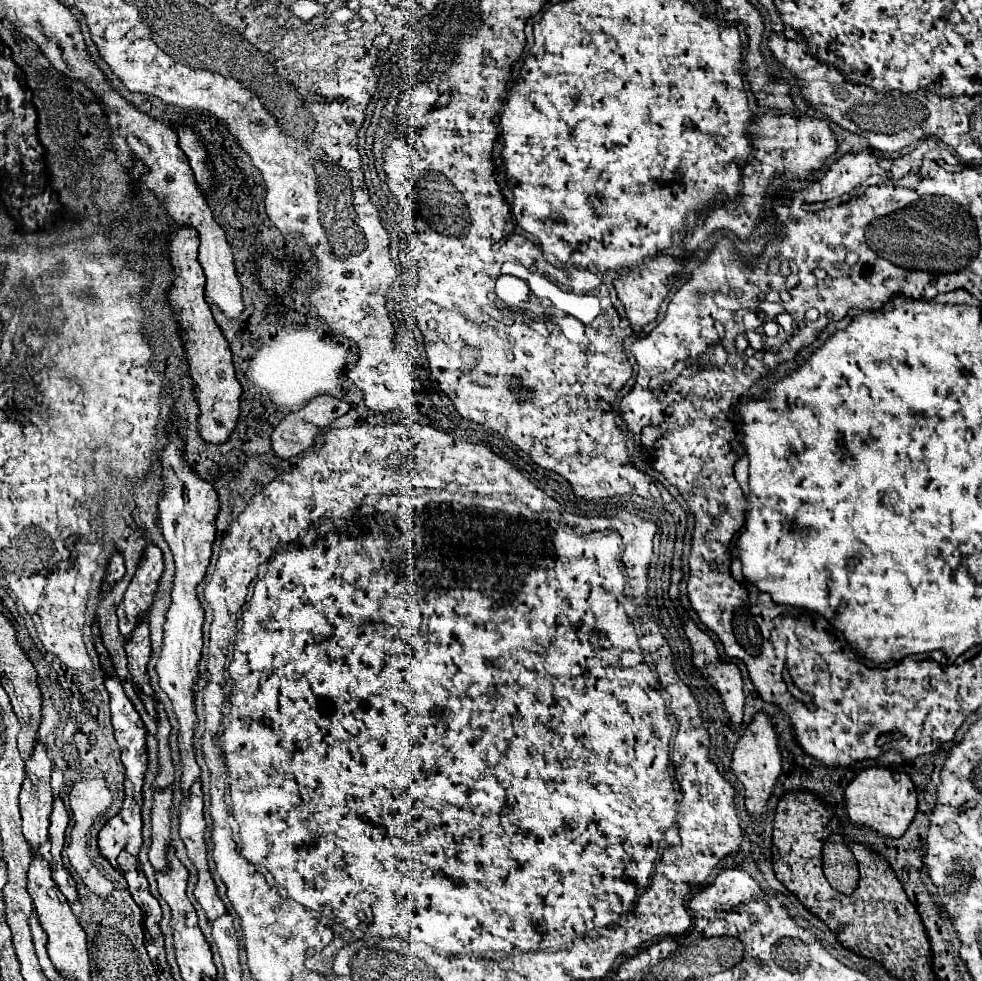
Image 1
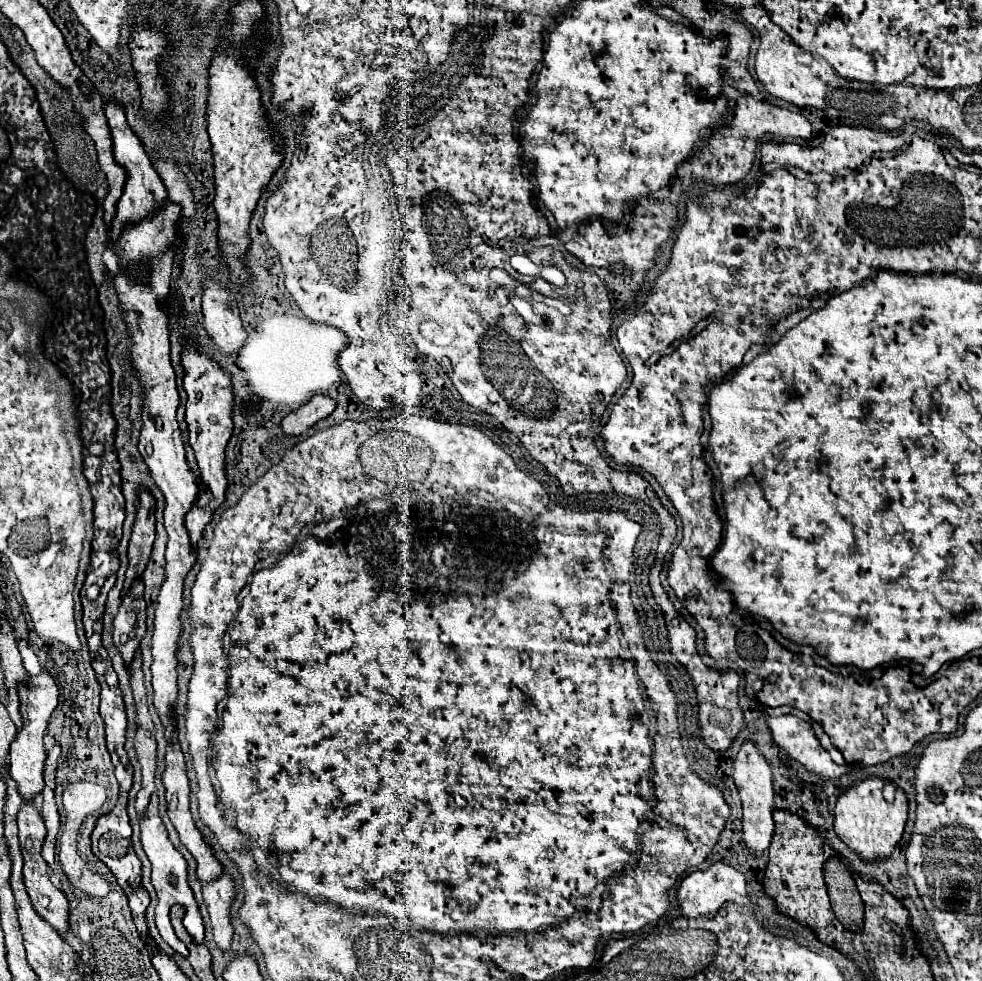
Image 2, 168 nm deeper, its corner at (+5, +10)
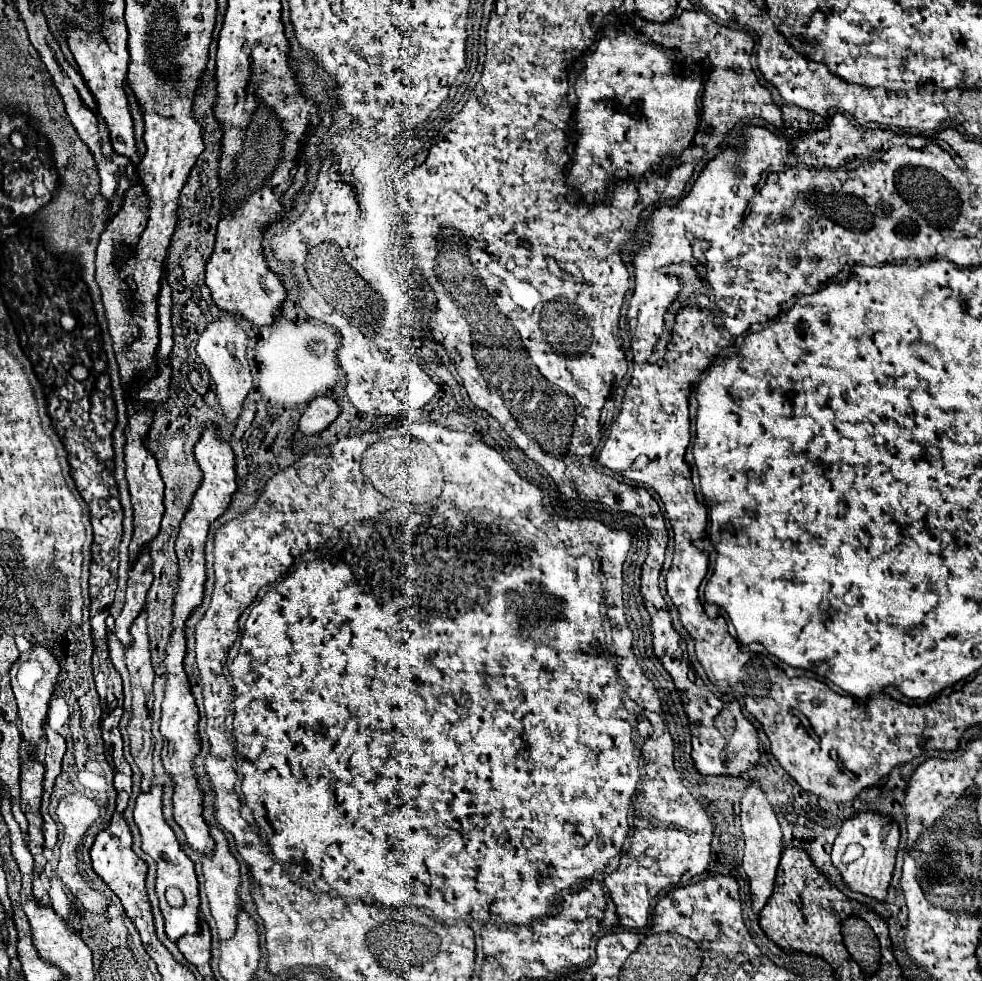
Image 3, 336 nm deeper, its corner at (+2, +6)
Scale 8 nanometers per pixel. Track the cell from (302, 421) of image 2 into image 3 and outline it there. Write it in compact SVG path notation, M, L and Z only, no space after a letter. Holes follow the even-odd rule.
M328 396L314 398L300 418L300 430L304 434L316 434L326 430L340 414L338 404Z

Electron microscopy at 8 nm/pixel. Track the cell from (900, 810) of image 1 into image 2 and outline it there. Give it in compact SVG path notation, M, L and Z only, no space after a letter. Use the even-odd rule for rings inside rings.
M865 778L857 780L847 792L843 792L835 806L835 832L837 836L853 848L863 860L889 856L895 844L901 840L907 822L907 796L901 788L897 788L895 800L887 802L881 794L883 778Z

